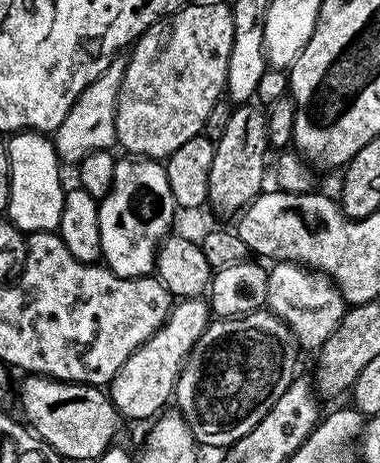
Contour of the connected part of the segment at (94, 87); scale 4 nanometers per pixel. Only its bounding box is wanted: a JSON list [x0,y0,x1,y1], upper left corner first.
[53,60,124,164]

